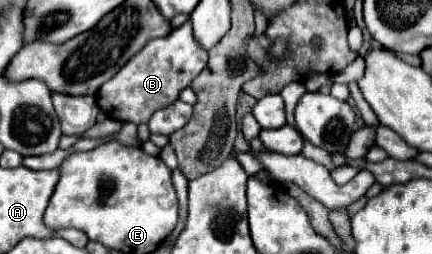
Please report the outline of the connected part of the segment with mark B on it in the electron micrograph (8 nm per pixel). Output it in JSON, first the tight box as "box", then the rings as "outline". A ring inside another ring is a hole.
{"box":[97,21,207,125],"outline":[[[185,21],[179,29],[173,29],[167,37],[149,41],[137,55],[133,55],[121,71],[101,85],[97,101],[101,111],[115,121],[131,121],[135,125],[147,123],[149,117],[163,107],[169,107],[179,99],[179,93],[203,71],[207,63],[207,51],[193,37],[193,27]]]}

